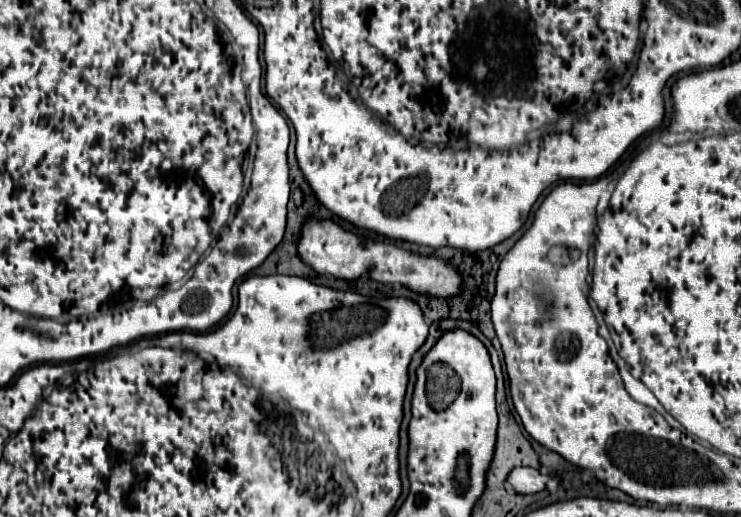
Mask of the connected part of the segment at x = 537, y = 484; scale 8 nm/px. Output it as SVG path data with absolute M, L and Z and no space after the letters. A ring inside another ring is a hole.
M514 468L508 476L508 482L518 494L536 494L546 488L548 480L558 478L554 474L542 474L534 468Z

